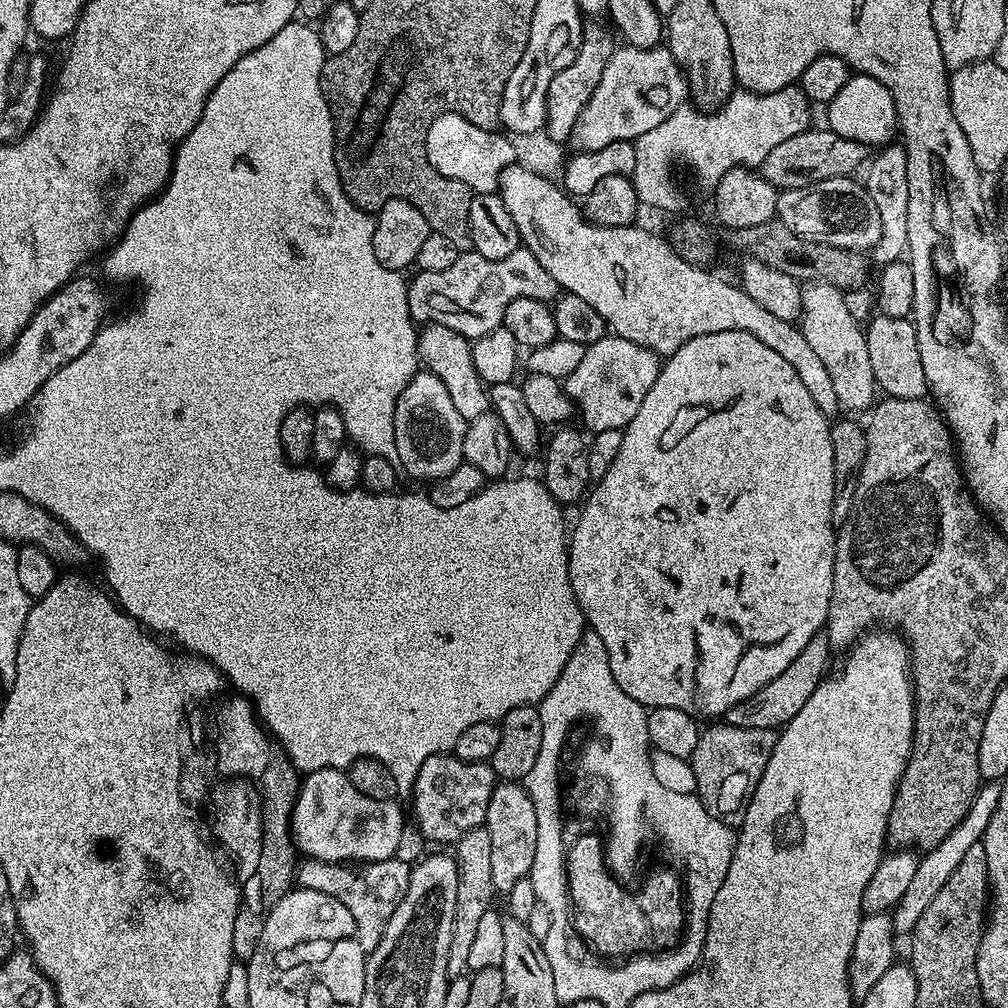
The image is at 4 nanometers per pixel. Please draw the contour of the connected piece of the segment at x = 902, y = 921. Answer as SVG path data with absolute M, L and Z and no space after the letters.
M992 782L981 785L979 791L976 792L974 802L971 803L970 810L966 812L966 816L962 818L958 826L938 846L927 849L921 855L919 866L914 872L913 881L909 883L909 889L899 899L891 913L892 929L897 935L911 933L914 926L917 925L918 919L922 916L922 912L933 902L934 895L938 894L939 890L942 890L942 886L946 884L947 879L953 874L955 867L962 862L966 851L983 839L986 826L989 825L990 818L993 817L994 810L997 809L999 797L999 785Z

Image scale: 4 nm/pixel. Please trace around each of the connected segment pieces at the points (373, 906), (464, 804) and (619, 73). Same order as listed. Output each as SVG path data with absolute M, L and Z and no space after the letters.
M308 858L298 868L298 884L302 888L313 888L319 892L330 894L354 914L356 923L356 937L358 946L362 946L364 953L370 953L378 946L382 934L386 930L386 922L390 922L390 914L402 902L410 882L409 865L398 859L373 860L361 872L355 872L355 867L345 866L340 862L329 862Z
M455 754L426 758L422 770L418 770L410 797L416 811L415 828L423 834L425 841L451 845L462 834L483 825L486 806L497 783L498 777L492 771L491 763L483 760L459 760Z
M667 46L617 47L610 54L610 62L606 62L606 70L602 70L602 79L598 81L598 86L594 86L594 94L590 94L590 102L586 102L582 114L578 114L578 120L574 122L570 137L571 143L576 143L575 147L579 151L593 152L602 150L602 146L610 146L614 142L623 140L634 142L642 134L646 134L662 122L666 122L666 118L670 118L670 114L674 114L674 110L678 110L678 106L685 103L688 95L688 80Z

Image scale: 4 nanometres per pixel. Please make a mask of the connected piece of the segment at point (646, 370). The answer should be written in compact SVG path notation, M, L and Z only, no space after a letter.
M606 334L598 342L585 347L582 363L563 381L562 387L578 409L578 416L584 419L589 433L615 428L623 430L634 414L638 414L642 398L650 394L650 386L654 386L658 378L661 363L661 357L646 346L638 346L638 342L630 342L615 334Z

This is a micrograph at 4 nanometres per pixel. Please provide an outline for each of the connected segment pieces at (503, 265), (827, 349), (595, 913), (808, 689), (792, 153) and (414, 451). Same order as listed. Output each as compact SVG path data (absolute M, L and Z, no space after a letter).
M523 246L501 260L482 258L475 250L464 250L451 266L446 266L446 270L417 271L415 275L408 280L408 305L413 321L420 326L441 324L465 336L469 342L501 327L506 306L510 306L514 298L552 302L562 292L546 266Z
M814 280L805 283L800 293L800 333L804 335L806 342L810 342L810 347L826 365L834 391L838 393L841 409L848 414L864 411L867 413L877 403L878 385L874 378L874 370L870 366L870 350L866 346L866 332L861 321L853 318L850 310L846 310L845 293L826 282Z
M582 832L571 841L565 851L564 869L567 874L570 922L573 931L604 958L622 958L639 954L652 954L671 949L681 937L686 922L686 900L684 886L679 875L666 868L654 869L642 882L642 890L633 894L607 865L603 839L588 832Z
M821 630L818 634L814 634L814 638L810 638L810 642L806 642L802 654L798 654L798 658L794 658L794 662L790 662L790 666L786 666L786 670L782 670L778 678L766 682L766 686L750 694L750 698L730 706L726 714L727 723L745 729L770 728L773 730L779 730L789 724L794 714L798 714L798 710L802 710L802 706L810 702L810 694L814 694L820 681L825 679L829 671L827 670L828 652L830 653L828 633Z
M810 126L802 134L796 134L794 138L786 138L786 142L774 146L774 150L766 154L758 170L764 175L766 182L770 182L778 190L805 188L826 178L855 177L865 167L869 156L869 145L854 142L854 138L842 138L842 134L833 132L827 126L821 128Z
M417 371L410 378L406 390L396 399L394 410L394 442L398 450L398 464L416 480L435 482L445 480L464 458L464 430L466 421L450 398L446 386L435 374Z

